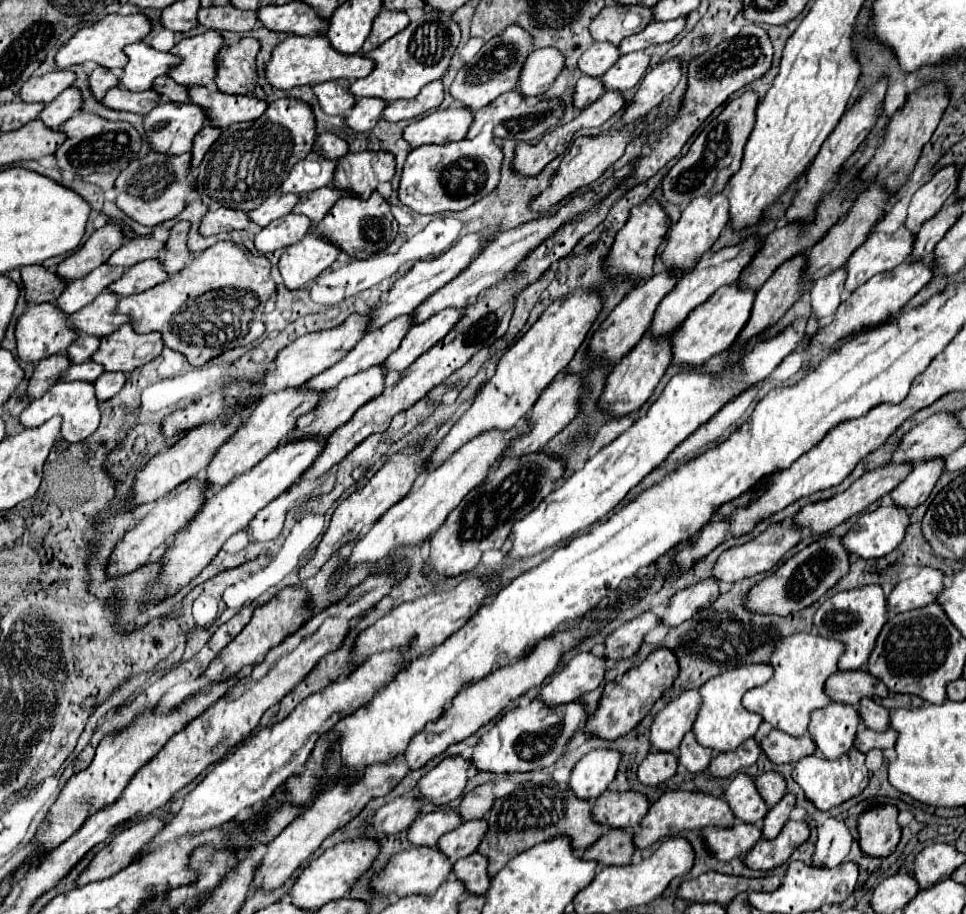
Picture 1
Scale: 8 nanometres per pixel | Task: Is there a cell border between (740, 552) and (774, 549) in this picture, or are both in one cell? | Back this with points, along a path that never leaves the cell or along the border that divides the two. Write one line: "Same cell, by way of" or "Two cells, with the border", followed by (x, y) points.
Same cell, by way of (757, 548)

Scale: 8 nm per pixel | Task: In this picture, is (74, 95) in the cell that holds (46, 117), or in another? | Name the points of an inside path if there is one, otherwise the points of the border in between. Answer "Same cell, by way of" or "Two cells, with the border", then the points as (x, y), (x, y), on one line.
Same cell, by way of (47, 112)

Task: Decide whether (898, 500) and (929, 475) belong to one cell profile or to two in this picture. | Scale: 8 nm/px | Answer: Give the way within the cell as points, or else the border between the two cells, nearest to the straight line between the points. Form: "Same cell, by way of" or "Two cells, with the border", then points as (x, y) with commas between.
Same cell, by way of (908, 486)

